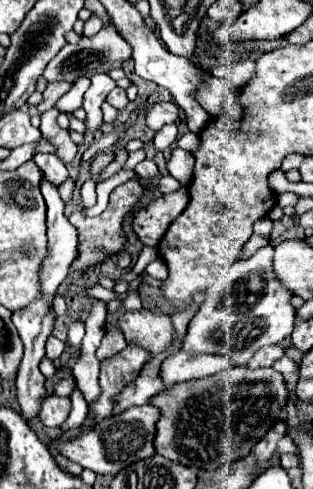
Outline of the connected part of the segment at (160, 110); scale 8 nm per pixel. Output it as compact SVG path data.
M154 103L152 107L148 107L146 125L152 131L160 131L166 123L174 123L178 113L180 113L180 109L174 103Z

